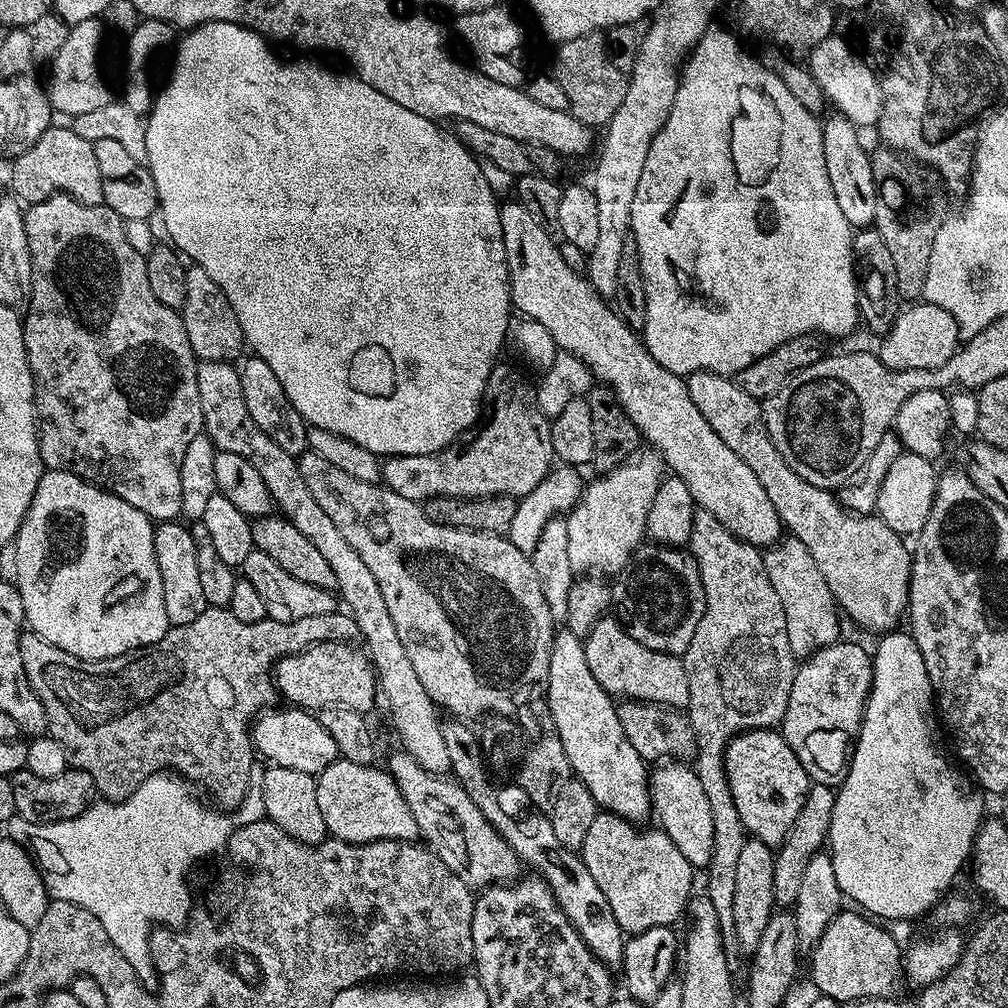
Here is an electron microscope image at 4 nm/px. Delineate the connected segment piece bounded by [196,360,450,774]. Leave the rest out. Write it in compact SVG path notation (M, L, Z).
M222 360L197 363L198 398L202 402L204 419L203 435L209 436L217 450L246 458L246 462L250 462L250 466L258 470L262 482L266 482L266 488L270 490L273 505L278 509L279 515L298 526L298 530L302 530L302 534L306 534L306 538L310 538L313 546L320 551L322 558L326 558L330 570L334 570L335 591L354 622L358 622L360 640L376 670L382 700L388 703L392 724L400 735L399 747L409 752L427 772L447 773L450 769L450 757L446 755L446 741L442 738L440 729L441 713L430 694L426 694L414 666L410 663L410 657L406 654L406 646L402 646L402 638L398 638L398 630L394 630L390 610L386 610L382 590L378 587L370 566L366 566L366 562L358 558L358 550L354 550L354 546L350 546L350 542L342 538L338 526L334 526L334 522L330 522L330 517L326 515L326 510L318 506L314 494L310 494L306 486L306 478L300 476L297 457L286 454L286 450L281 450L269 436L258 430L242 398L240 373L232 367L231 363Z

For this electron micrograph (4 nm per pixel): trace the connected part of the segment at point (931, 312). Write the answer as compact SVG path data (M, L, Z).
M913 303L897 315L894 326L879 341L878 355L890 370L930 370L941 368L954 355L962 341L958 322L942 306Z

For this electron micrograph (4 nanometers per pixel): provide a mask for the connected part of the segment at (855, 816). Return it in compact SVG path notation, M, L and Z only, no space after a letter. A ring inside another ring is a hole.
M900 631L885 632L877 639L880 641L877 642L876 652L874 648L874 655L872 656L872 688L868 692L868 704L864 708L864 720L860 724L860 734L852 745L852 754L848 761L848 773L843 782L838 785L836 801L834 802L834 814L832 815L826 841L834 862L834 878L838 878L838 886L841 893L847 899L849 896L850 899L857 900L861 904L859 907L869 917L879 918L881 921L912 920L915 916L926 915L932 907L933 911L945 899L946 893L949 891L947 888L955 882L956 875L960 872L960 867L964 863L966 865L969 863L970 857L973 855L973 844L976 835L980 830L980 825L986 819L986 813L984 813L985 793L977 790L973 781L959 767L956 769L944 757L944 752L940 749L940 736L936 733L938 712L934 707L932 683L926 674L926 662L922 662L922 650L918 650L918 642L912 635L907 631Z

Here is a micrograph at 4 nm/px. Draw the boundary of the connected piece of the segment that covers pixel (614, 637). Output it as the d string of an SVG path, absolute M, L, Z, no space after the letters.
M605 614L583 637L586 666L609 696L620 700L645 700L666 708L687 709L690 702L690 678L683 659L658 650L650 650L632 636L615 615Z

